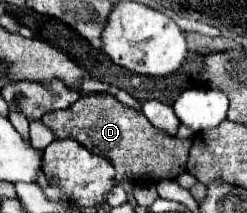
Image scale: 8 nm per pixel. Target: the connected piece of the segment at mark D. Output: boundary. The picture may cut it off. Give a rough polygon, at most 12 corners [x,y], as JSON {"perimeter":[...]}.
{"perimeter":[[82,94],[44,114],[116,168],[116,182],[174,180],[192,140],[158,130],[116,96]]}

